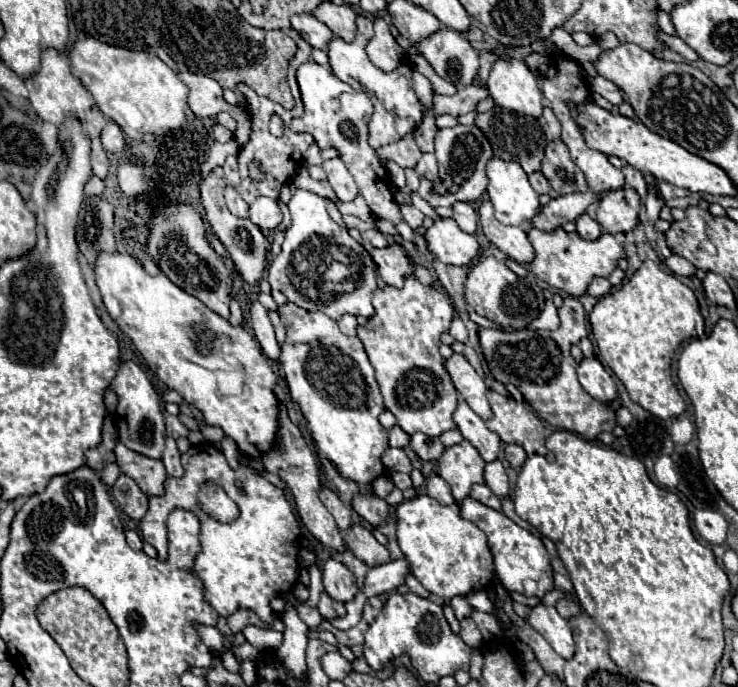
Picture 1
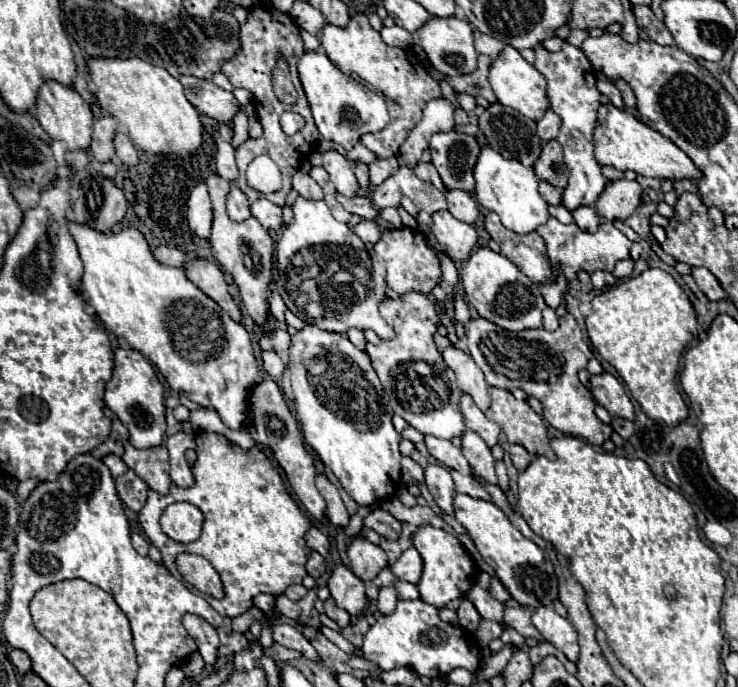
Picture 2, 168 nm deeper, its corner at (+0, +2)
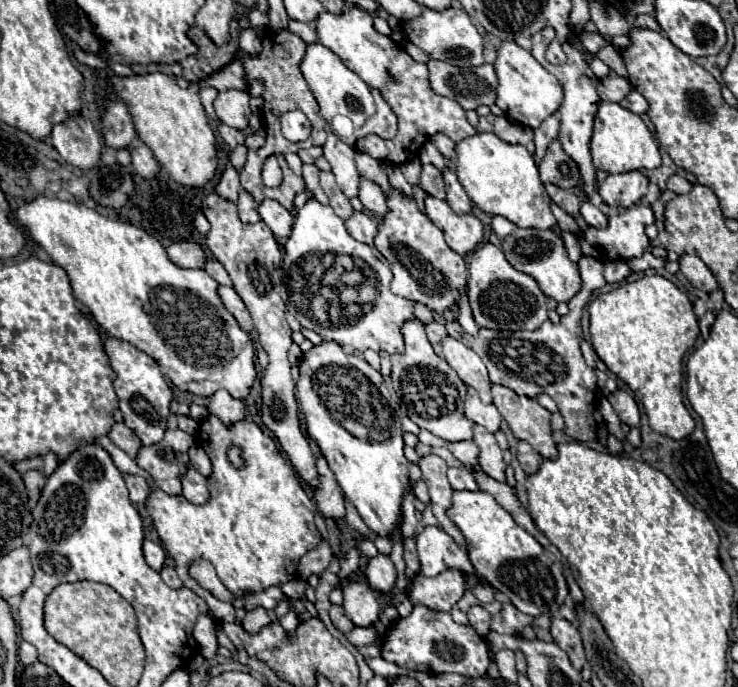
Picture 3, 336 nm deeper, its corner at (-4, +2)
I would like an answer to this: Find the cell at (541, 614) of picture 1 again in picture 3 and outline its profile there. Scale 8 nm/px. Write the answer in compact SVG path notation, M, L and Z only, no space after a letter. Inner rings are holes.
M552 618L550 632L552 632L554 642L568 654L574 668L582 670L586 658L584 658L584 648L582 648L582 638L580 638L578 628L564 618Z

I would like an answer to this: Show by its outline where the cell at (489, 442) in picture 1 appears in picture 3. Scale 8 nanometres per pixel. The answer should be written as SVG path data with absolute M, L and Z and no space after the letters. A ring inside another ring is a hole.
M468 388L466 396L466 418L474 424L484 426L488 432L496 432L500 428L500 414L494 404L482 404L478 398L478 392L474 388Z

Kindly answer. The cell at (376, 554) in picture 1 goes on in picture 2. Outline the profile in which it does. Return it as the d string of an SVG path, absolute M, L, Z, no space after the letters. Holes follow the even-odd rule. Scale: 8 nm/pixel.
M362 536L352 538L352 544L348 546L348 558L352 572L364 582L372 580L382 568L388 566L386 552Z

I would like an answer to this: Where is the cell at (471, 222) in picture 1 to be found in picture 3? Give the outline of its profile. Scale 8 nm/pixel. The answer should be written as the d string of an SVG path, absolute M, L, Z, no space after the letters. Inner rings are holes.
M442 170L444 174L444 184L446 184L446 202L450 204L450 208L458 214L468 214L472 212L472 202L466 194L466 190L462 188L460 180L456 178L456 174L452 170Z

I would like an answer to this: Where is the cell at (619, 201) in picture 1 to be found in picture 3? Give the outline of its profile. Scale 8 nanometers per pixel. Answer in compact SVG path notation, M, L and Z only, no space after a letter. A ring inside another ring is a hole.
M640 170L626 174L610 174L598 186L598 194L602 196L602 200L614 208L630 208L638 204L646 192L648 192L648 178Z

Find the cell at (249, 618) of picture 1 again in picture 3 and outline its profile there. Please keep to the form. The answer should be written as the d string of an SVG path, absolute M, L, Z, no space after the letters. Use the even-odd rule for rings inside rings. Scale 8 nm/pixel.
M254 608L246 614L246 618L242 620L242 628L250 634L256 634L260 628L264 628L266 624L276 622L276 614L272 610L266 608Z

